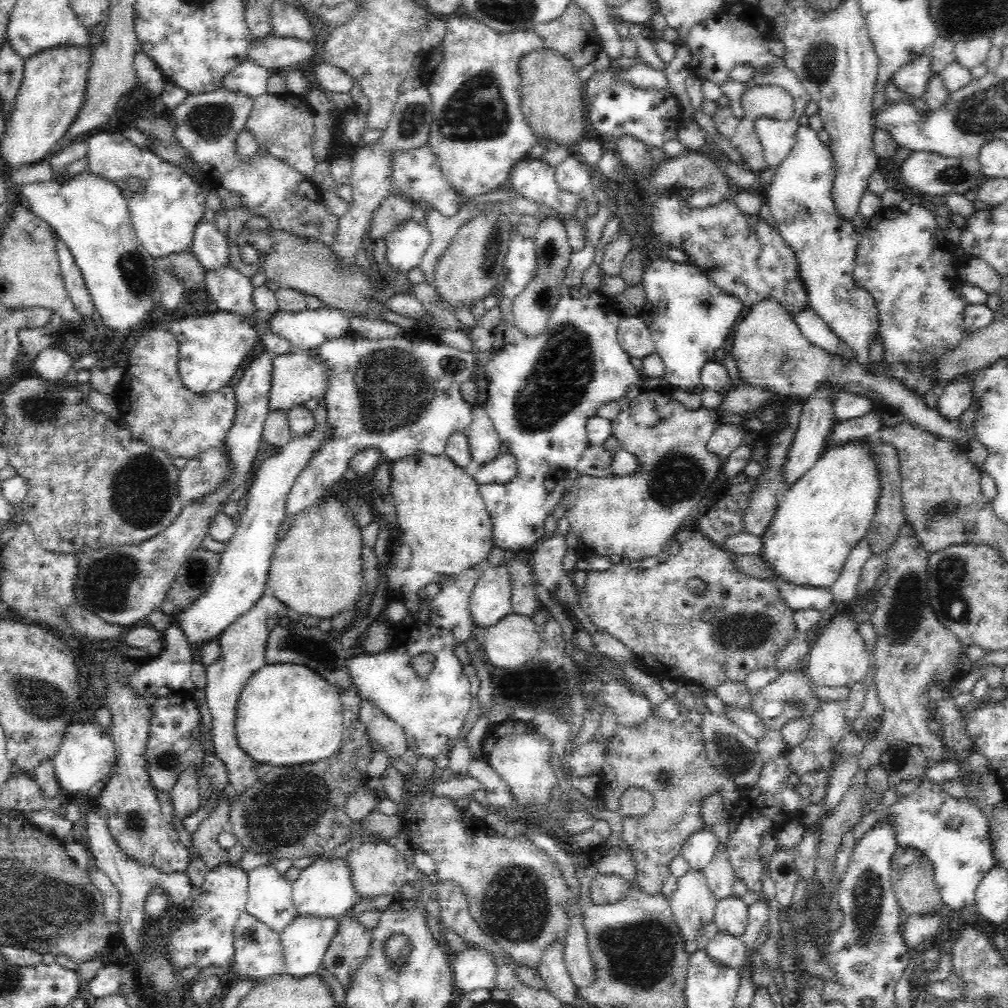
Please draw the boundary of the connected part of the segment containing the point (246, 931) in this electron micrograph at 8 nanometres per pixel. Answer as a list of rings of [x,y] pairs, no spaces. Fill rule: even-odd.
[[[244,912],[234,928],[234,974],[236,974],[236,982],[240,976],[248,976],[248,978],[258,978],[264,980],[264,976],[278,976],[284,972],[284,948],[280,942],[280,932],[274,932],[272,928],[268,928],[264,922],[260,922],[256,916],[250,916],[248,912]]]

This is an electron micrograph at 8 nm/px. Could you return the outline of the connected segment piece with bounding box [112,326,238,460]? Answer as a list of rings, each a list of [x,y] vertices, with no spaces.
[[[152,326],[136,336],[130,348],[130,362],[112,396],[122,414],[122,424],[126,424],[124,430],[128,430],[134,440],[144,442],[150,448],[164,450],[172,458],[188,458],[188,460],[194,460],[202,456],[206,450],[224,444],[226,434],[230,432],[238,410],[236,386],[232,386],[230,382],[212,392],[192,392],[184,386],[178,364],[178,342],[174,334],[162,326]]]

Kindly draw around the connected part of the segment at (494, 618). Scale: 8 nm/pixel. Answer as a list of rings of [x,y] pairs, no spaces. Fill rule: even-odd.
[[[508,566],[490,570],[486,568],[484,576],[478,580],[474,594],[468,604],[470,620],[476,630],[488,630],[496,626],[502,618],[512,614],[512,596],[510,596],[510,576]]]

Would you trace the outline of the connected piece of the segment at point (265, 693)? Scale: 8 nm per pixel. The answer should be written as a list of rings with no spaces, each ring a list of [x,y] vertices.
[[[266,664],[246,682],[238,700],[236,734],[240,748],[252,760],[268,762],[274,768],[314,764],[332,758],[334,752],[338,752],[338,748],[342,746],[344,730],[342,692],[304,664]]]

